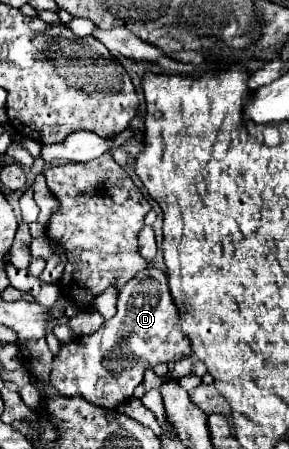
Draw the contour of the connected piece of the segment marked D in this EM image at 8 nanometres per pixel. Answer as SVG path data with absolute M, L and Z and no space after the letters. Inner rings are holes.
M152 267L134 275L120 289L116 307L116 315L96 333L75 337L60 347L50 375L50 385L54 385L58 395L82 397L98 407L116 409L132 397L152 363L174 363L192 355L190 341L178 325L178 309L172 303L164 271Z

